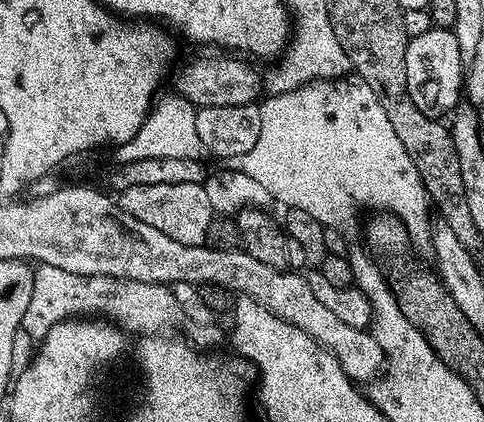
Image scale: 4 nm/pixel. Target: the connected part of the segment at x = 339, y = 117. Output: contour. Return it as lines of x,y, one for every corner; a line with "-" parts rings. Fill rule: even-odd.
335,76
328,81
307,82
295,90
285,91
281,95
264,97
259,106
259,111
261,112
261,133
257,135
257,144
253,144
253,149
245,152
245,156
233,156
226,159
226,169
240,170
245,172
245,176
253,176
253,180
257,180
257,184
262,184
265,192
269,192
269,196
276,203
280,202
283,208
309,212
309,216
313,216
322,226
330,228
332,231
334,231
333,229
349,229
354,224
359,210
363,210
368,206
368,211
386,212
401,219
409,232
412,243
416,247
423,245
426,247
431,241
433,207
431,199
427,197
427,189
423,183
423,178
417,172
417,164
413,164
409,152
405,152
405,144
401,144
401,140
397,137
397,132
393,132
393,124
389,124
389,116
385,116
385,108
381,108
381,100
377,100
377,96
373,96
373,88
369,88
369,84
365,84
362,78
358,76
350,77
336,78

